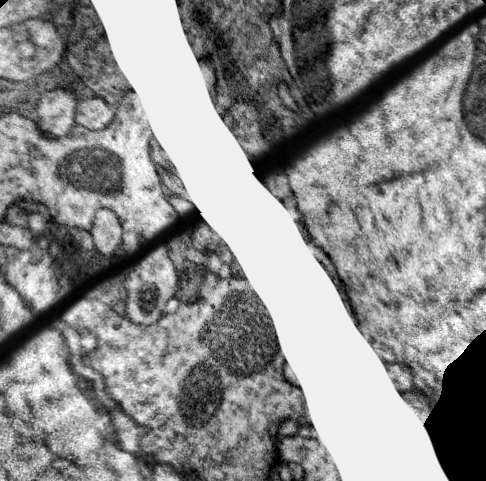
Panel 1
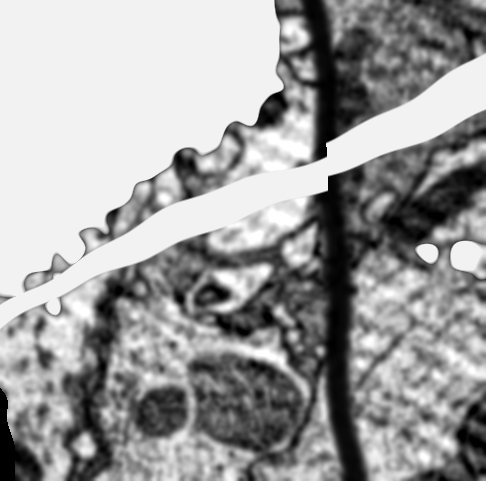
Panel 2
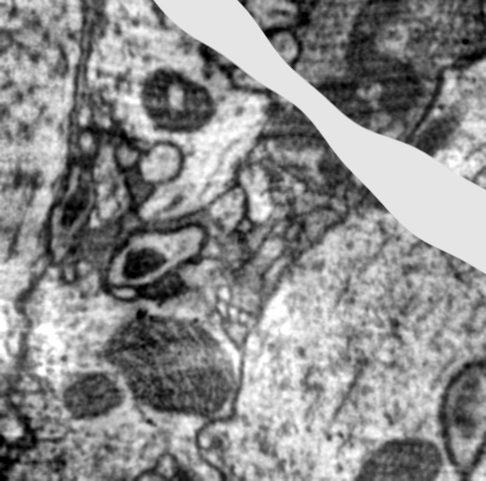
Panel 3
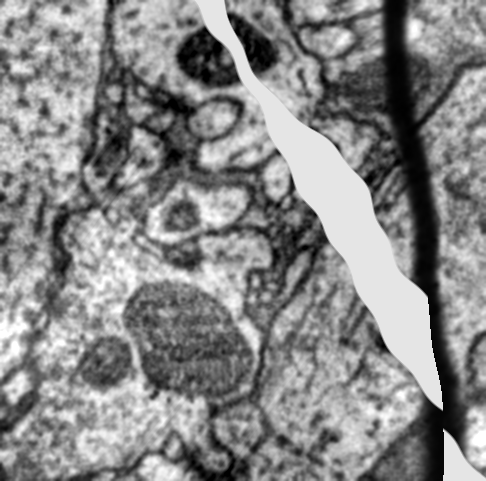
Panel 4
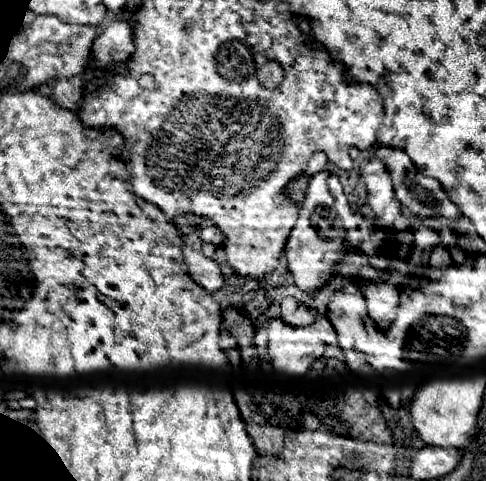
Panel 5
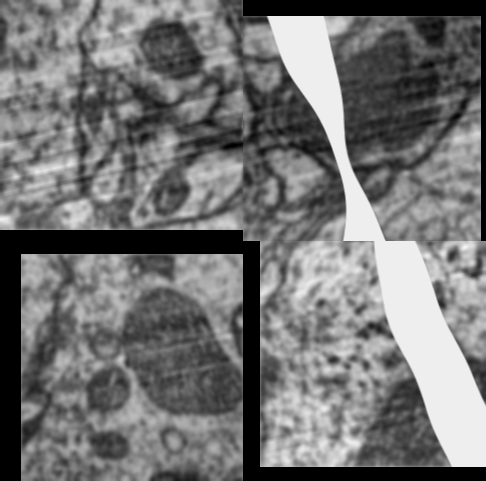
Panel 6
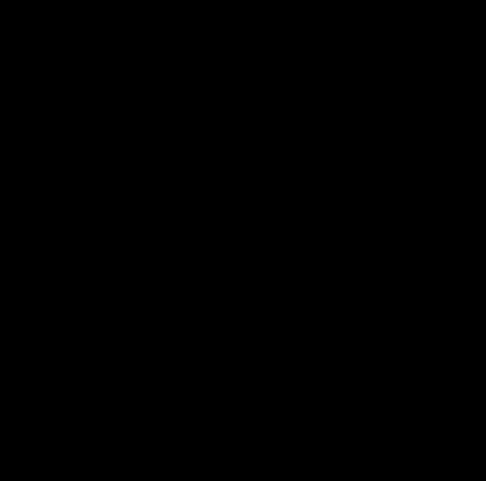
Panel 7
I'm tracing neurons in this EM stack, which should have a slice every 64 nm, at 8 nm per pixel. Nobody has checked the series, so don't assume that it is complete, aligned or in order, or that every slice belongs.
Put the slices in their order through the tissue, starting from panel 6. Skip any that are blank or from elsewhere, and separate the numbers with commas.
6, 5, 4, 3, 2, 1

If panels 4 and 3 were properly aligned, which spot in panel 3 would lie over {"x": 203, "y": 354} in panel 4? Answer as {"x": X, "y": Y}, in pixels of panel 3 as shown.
{"x": 189, "y": 373}

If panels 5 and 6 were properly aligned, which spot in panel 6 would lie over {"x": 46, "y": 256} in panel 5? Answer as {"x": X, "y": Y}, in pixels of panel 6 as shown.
{"x": 372, "y": 397}

